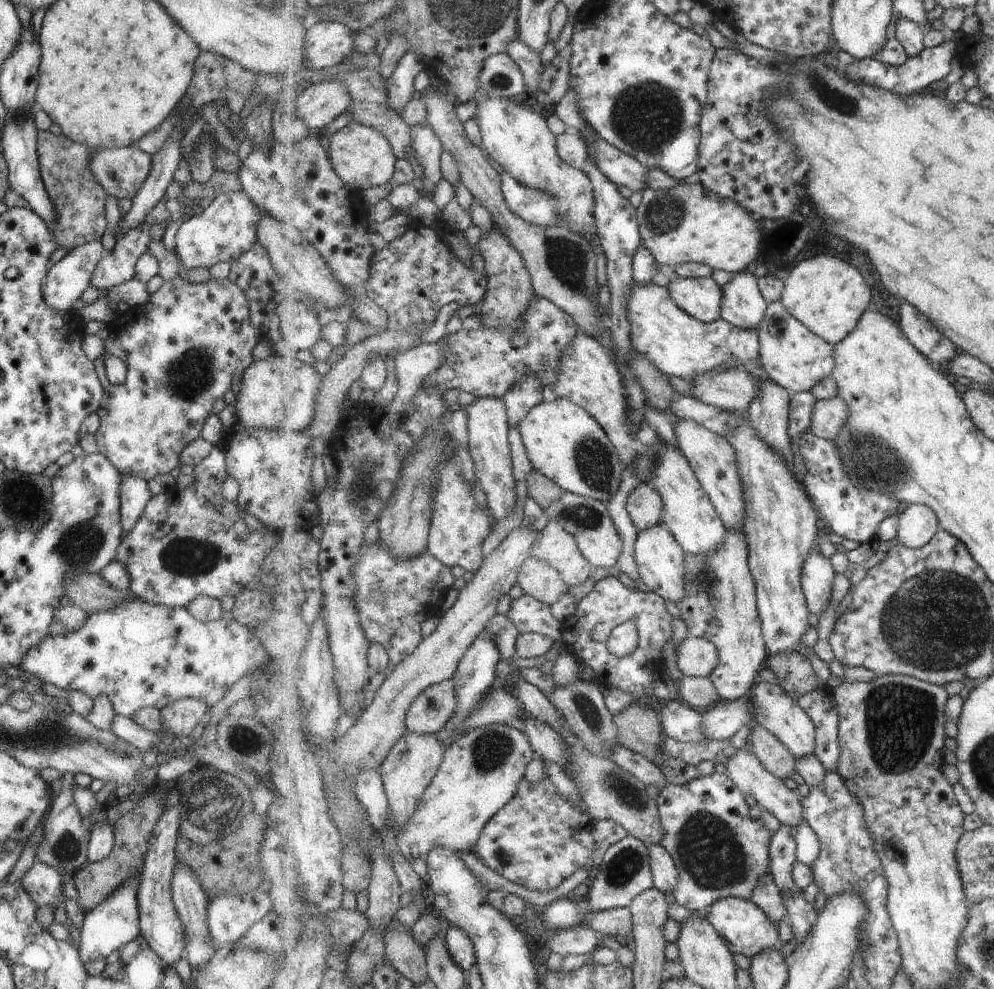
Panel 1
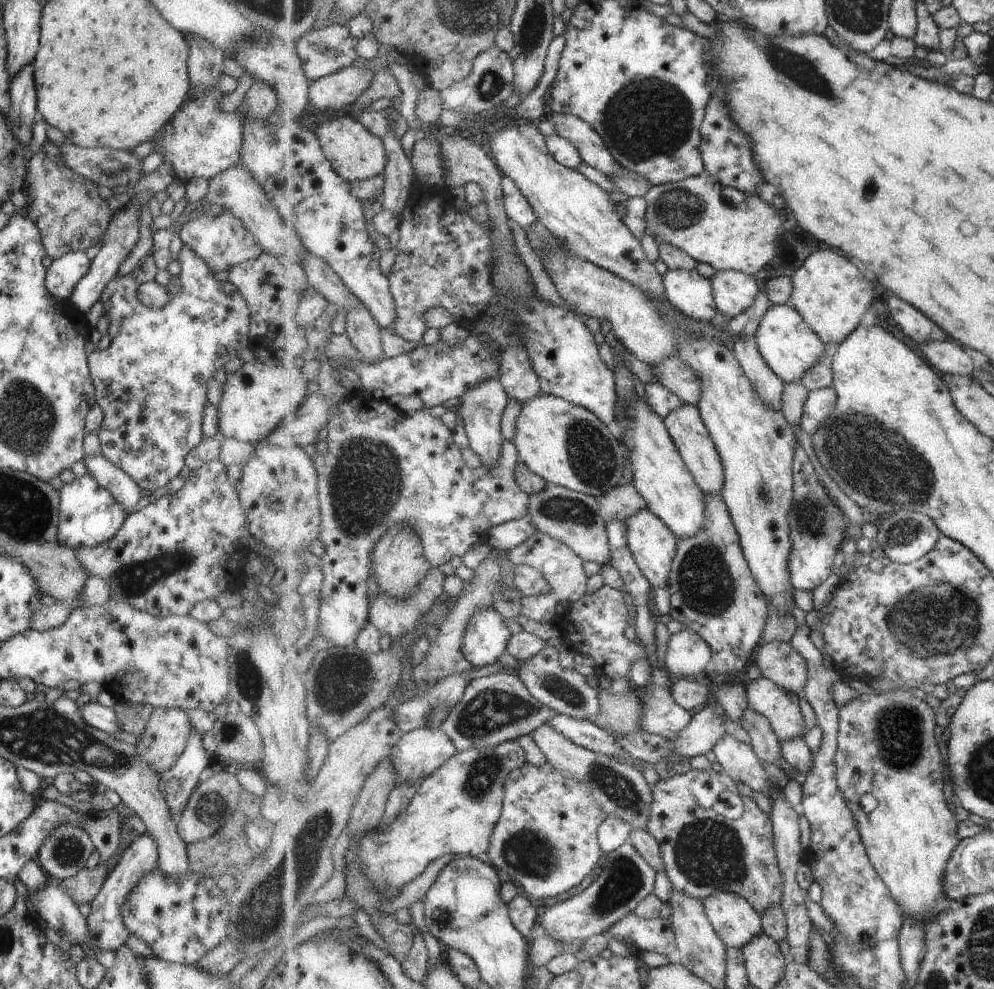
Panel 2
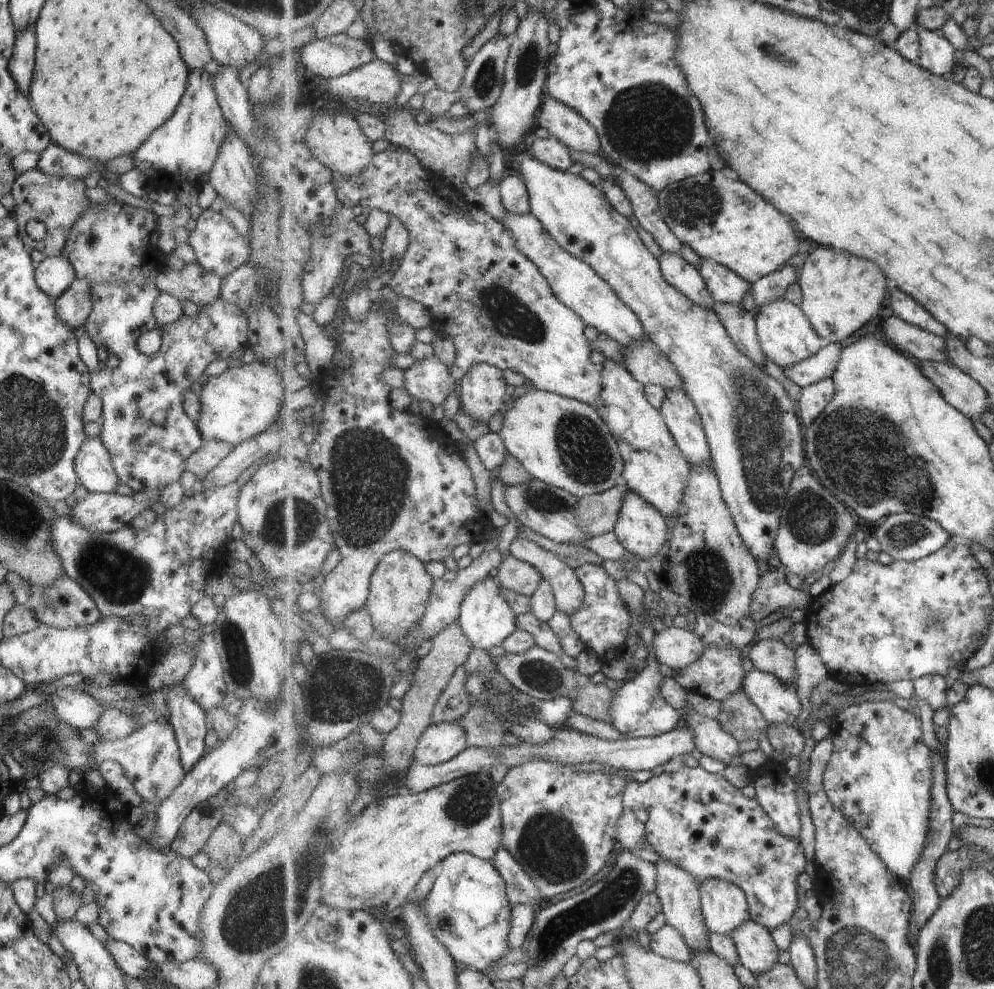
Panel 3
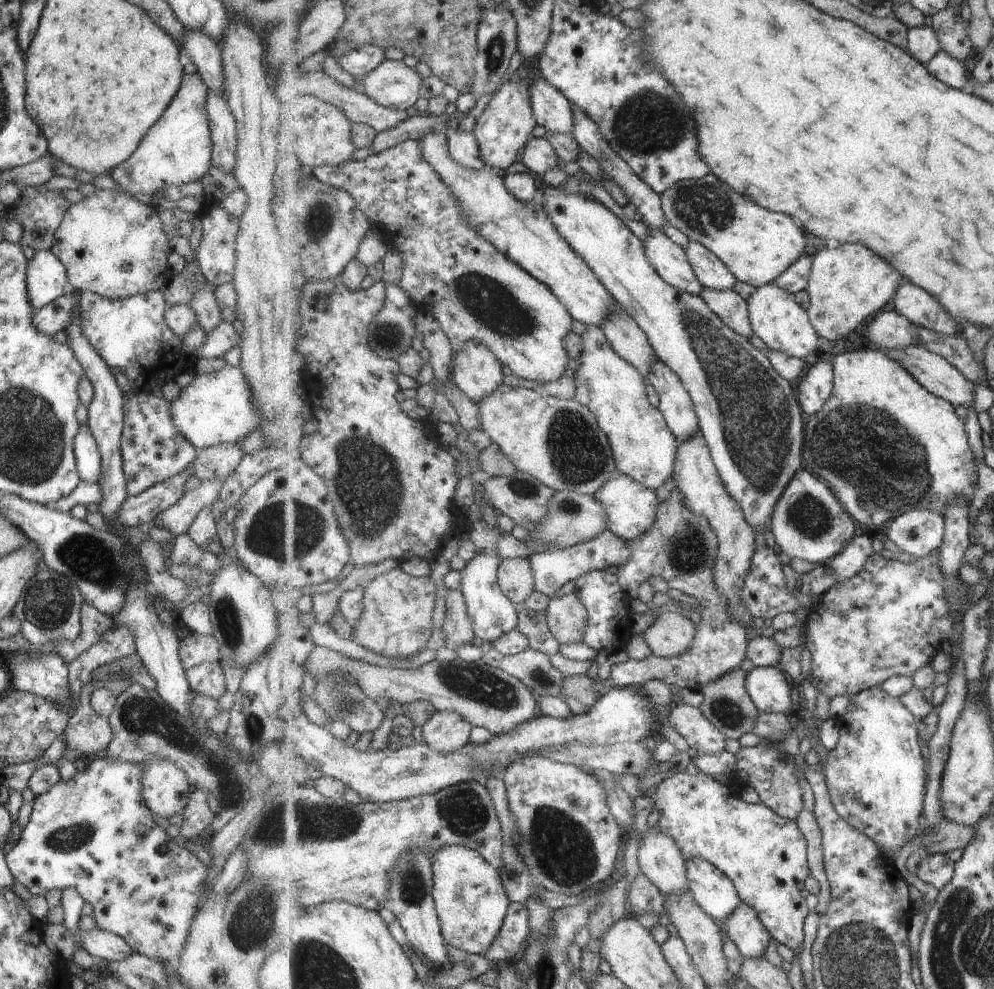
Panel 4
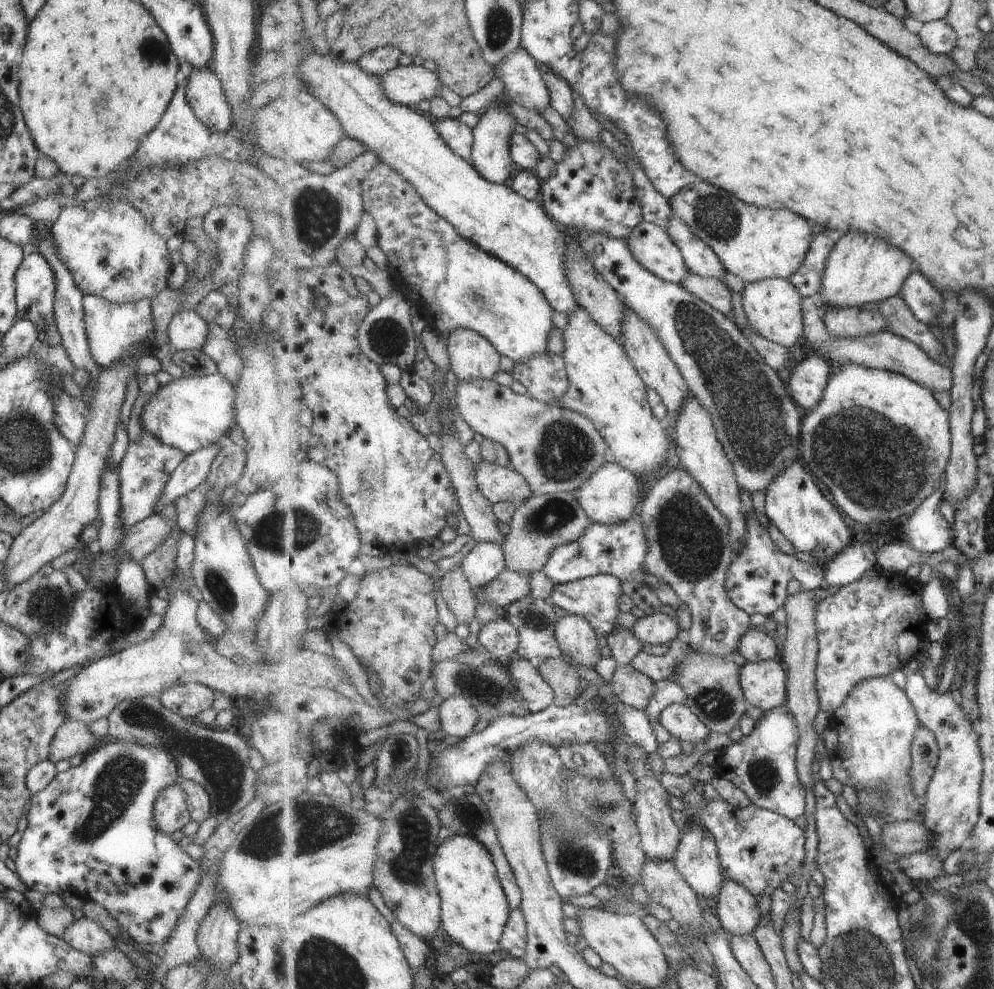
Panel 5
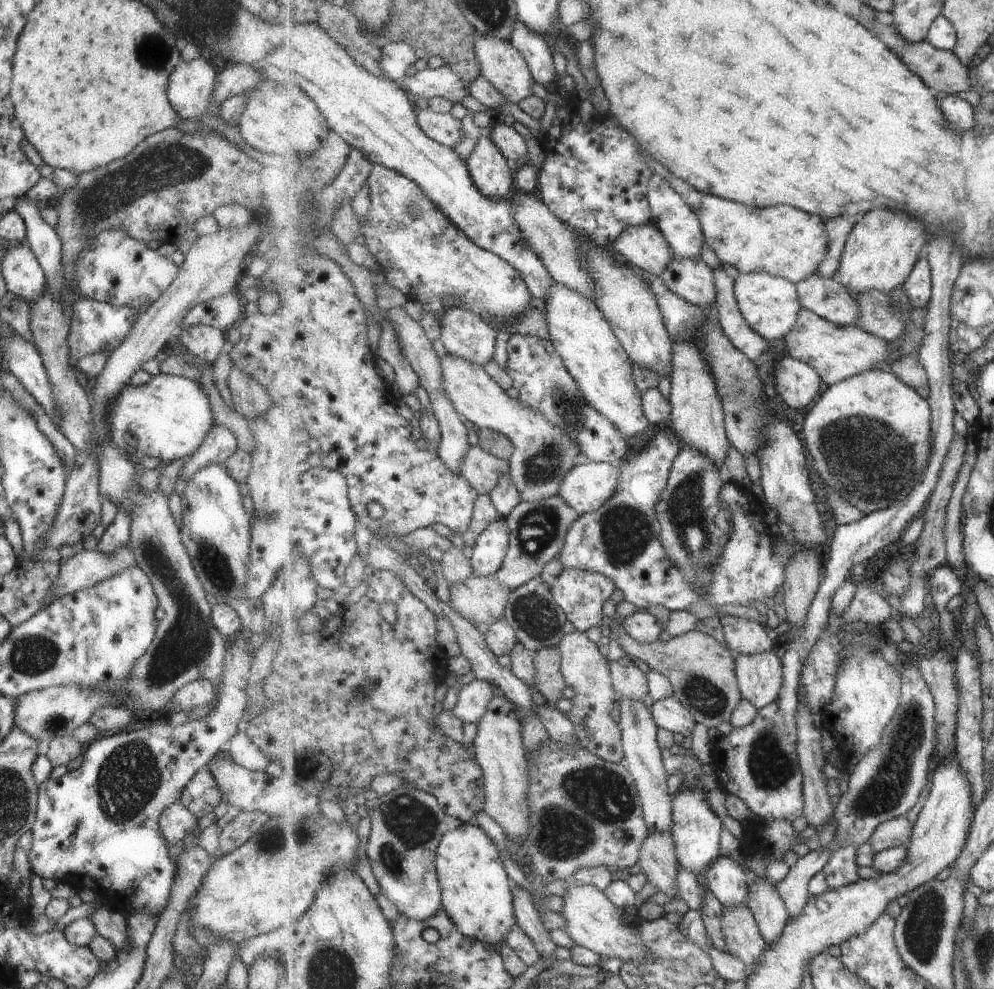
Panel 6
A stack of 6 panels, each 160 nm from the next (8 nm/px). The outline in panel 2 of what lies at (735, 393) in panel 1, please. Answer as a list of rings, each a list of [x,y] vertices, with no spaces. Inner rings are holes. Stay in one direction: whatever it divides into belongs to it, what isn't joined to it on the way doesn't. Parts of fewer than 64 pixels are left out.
[[[669,357],[651,364],[656,382],[666,386],[684,402],[698,406],[702,388],[697,373],[679,357]]]

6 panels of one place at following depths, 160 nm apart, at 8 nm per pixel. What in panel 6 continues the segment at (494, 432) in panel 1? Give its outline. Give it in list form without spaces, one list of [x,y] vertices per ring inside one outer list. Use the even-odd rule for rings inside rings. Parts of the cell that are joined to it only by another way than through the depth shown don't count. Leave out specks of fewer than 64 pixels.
[[[451,307],[440,320],[447,352],[479,366],[493,360],[497,331],[483,317],[463,307]]]

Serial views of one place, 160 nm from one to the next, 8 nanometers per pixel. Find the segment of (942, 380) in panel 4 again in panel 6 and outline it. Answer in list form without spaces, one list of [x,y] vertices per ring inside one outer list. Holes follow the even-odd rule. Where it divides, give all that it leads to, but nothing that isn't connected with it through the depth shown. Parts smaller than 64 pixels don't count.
[[[807,309],[800,312],[797,324],[784,342],[789,356],[814,367],[819,376],[822,376],[826,387],[883,366],[888,369],[887,364],[893,364],[888,362],[891,350],[887,339],[865,332],[855,325],[839,326]]]

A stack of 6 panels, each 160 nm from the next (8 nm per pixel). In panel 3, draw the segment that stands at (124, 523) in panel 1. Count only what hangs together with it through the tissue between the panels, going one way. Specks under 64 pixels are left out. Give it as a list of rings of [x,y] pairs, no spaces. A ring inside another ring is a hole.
[[[98,436],[86,437],[81,442],[74,460],[74,472],[80,485],[88,492],[115,493],[120,484]]]

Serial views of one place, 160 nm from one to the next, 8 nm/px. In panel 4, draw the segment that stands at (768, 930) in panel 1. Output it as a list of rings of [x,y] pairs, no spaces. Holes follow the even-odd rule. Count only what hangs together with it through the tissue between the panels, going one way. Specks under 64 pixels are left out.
[[[695,857],[691,860],[685,860],[685,863],[690,892],[699,906],[702,906],[703,910],[706,910],[717,920],[717,923],[722,924],[743,903],[734,882],[718,866],[704,858]]]

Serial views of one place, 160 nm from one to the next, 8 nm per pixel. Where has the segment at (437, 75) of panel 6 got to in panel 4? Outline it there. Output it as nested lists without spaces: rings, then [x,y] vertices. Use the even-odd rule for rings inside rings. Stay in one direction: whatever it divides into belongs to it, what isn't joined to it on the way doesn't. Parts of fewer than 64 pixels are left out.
[[[387,59],[379,68],[359,80],[360,90],[384,107],[405,111],[421,98],[423,78],[415,67]]]

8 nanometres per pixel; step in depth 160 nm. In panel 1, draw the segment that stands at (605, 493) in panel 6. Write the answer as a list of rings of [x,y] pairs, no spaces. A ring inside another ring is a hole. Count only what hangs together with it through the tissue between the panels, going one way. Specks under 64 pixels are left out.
[[[665,524],[652,526],[642,530],[634,546],[635,560],[644,584],[649,590],[656,592],[666,601],[678,603],[683,600],[686,590],[686,552],[678,543],[678,539]]]

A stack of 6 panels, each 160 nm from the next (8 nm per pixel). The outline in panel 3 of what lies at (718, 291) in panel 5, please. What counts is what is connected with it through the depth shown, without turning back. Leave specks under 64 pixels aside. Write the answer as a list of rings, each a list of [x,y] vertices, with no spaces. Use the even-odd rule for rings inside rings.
[[[716,302],[712,310],[723,320],[729,336],[745,356],[749,356],[757,366],[765,370],[765,357],[760,339],[754,311],[745,310],[741,304],[723,304]]]

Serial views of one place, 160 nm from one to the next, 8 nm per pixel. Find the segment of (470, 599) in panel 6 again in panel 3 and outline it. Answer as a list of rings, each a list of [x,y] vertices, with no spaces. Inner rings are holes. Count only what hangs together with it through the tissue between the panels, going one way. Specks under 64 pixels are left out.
[[[512,555],[504,558],[502,569],[497,577],[497,582],[502,584],[506,590],[513,590],[529,598],[539,590],[542,580],[543,576],[537,568]]]

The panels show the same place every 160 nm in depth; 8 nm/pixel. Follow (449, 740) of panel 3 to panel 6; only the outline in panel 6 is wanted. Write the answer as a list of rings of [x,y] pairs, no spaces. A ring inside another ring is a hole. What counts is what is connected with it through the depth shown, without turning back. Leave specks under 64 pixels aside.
[[[474,678],[459,691],[453,713],[461,722],[477,725],[487,712],[488,704],[499,693],[498,688],[488,680]]]

